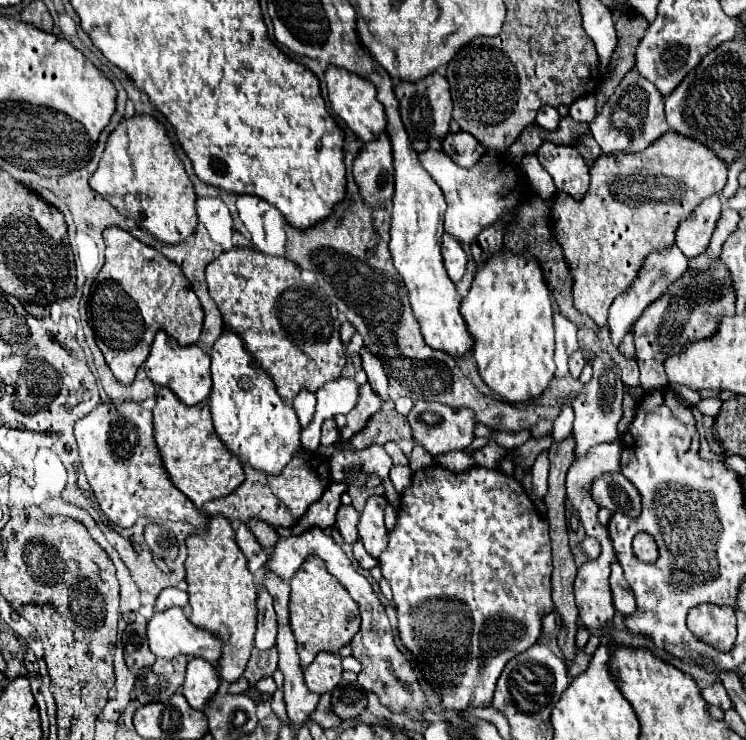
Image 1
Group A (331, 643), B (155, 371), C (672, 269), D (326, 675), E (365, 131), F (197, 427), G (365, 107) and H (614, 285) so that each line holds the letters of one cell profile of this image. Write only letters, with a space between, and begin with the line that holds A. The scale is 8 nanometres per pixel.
A
B
C
D
E G
F
H

